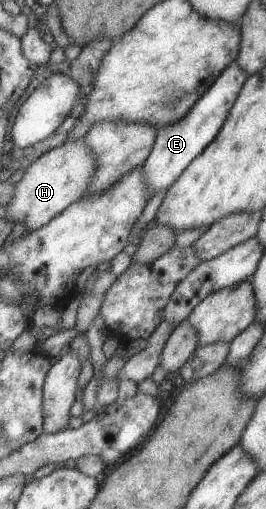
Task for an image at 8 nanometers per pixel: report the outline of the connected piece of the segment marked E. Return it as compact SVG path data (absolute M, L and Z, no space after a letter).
M236 60L230 62L219 76L215 77L214 83L191 105L182 119L156 130L152 149L142 164L142 175L150 196L158 190L166 190L187 164L217 136L246 77L246 72L236 63Z

